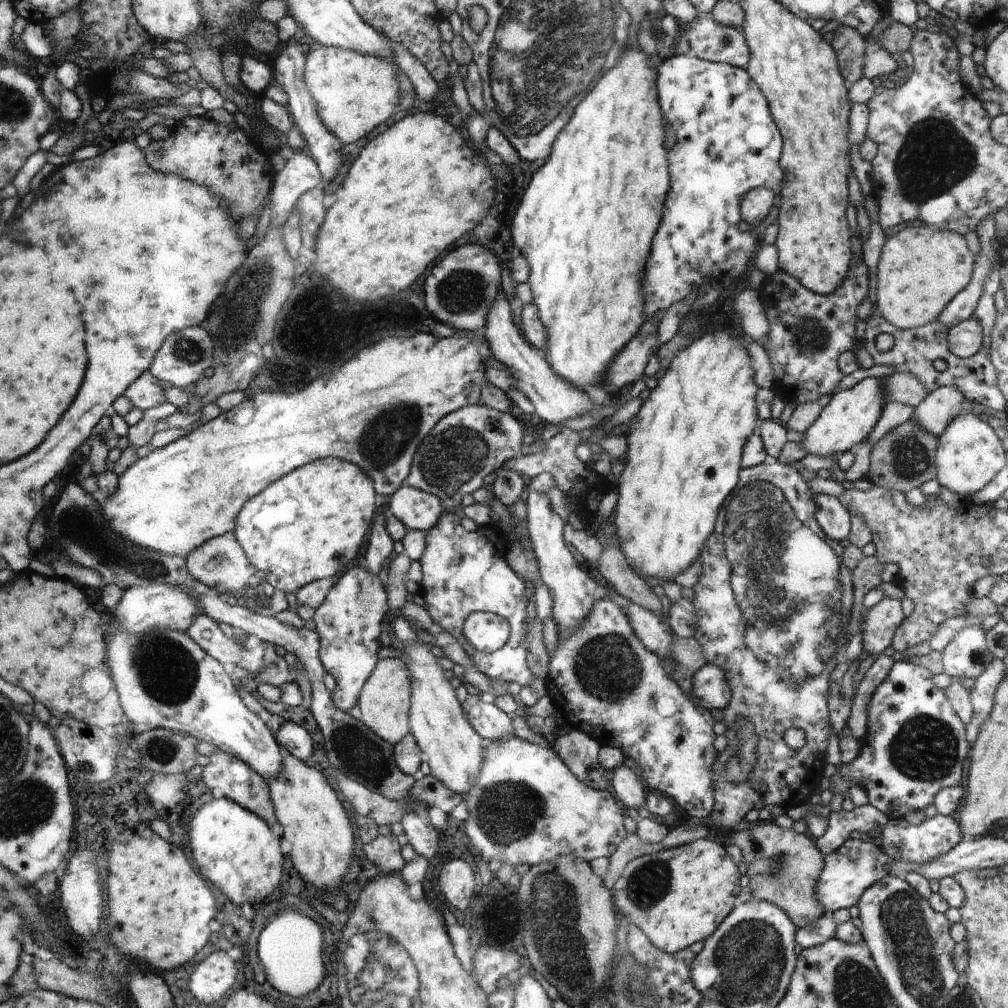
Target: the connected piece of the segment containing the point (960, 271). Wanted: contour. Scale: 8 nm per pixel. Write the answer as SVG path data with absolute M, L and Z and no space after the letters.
M905 227L885 239L878 263L876 304L881 315L899 329L937 322L951 300L971 282L974 254L956 230Z

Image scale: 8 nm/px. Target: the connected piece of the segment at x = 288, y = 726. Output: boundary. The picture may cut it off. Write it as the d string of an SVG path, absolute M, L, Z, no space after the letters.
M285 721L276 732L276 740L282 749L291 752L298 760L306 762L315 750L311 736L294 721Z

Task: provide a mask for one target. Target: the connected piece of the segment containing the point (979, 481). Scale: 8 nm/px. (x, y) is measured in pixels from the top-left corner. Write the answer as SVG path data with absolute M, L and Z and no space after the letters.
M967 408L937 438L935 469L937 480L956 494L972 494L982 491L1004 468L1005 448L998 440L999 434L987 422L973 415Z

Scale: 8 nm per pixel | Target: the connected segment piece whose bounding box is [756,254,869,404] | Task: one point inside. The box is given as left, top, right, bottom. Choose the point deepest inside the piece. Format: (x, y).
(809, 332)

